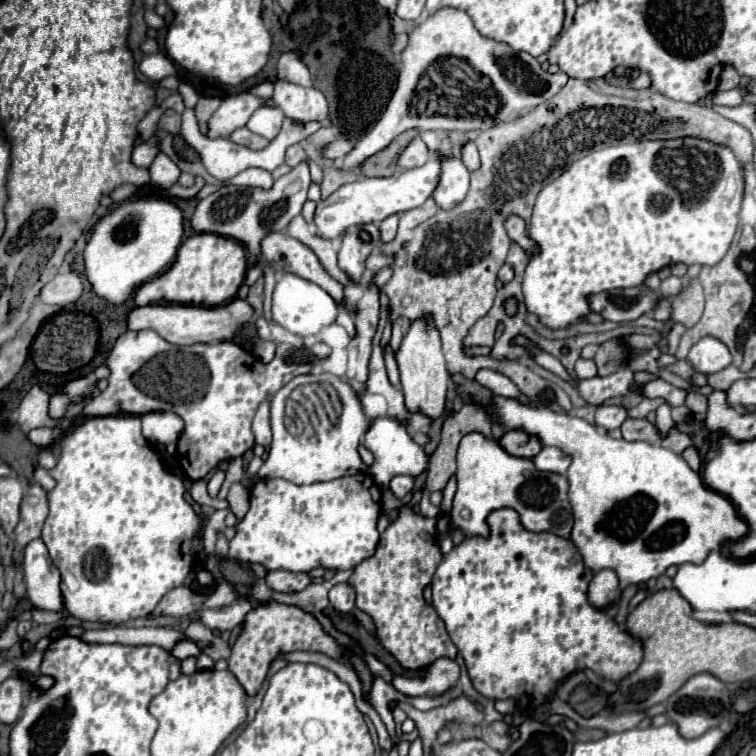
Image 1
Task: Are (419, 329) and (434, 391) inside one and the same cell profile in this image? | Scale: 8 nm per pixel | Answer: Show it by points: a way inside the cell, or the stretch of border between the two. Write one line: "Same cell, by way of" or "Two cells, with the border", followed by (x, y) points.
Same cell, by way of (431, 360)

